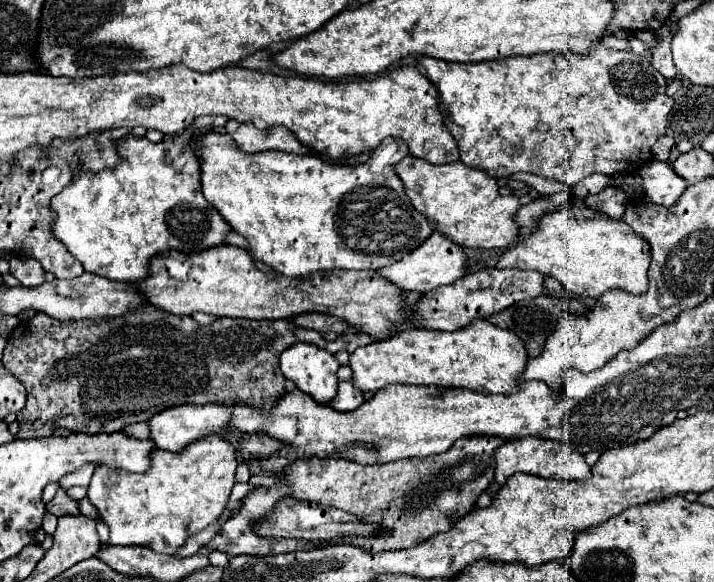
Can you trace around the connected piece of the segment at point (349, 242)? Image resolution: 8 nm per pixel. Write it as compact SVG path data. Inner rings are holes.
M206 132L196 136L196 140L192 142L192 148L198 152L198 160L200 160L200 182L202 182L202 194L204 198L220 212L220 216L230 224L230 228L244 236L250 244L250 256L254 260L260 260L268 266L272 266L278 274L284 276L308 276L312 272L318 270L332 270L332 268L342 268L342 270L378 270L382 266L390 266L390 262L396 262L398 258L402 258L402 254L418 248L430 234L432 228L426 222L426 218L422 218L422 214L418 214L414 210L414 206L410 206L406 194L402 192L402 182L398 182L398 176L392 170L392 164L397 164L404 156L408 156L408 146L400 139L388 137L374 150L374 154L370 156L370 160L362 166L356 168L348 168L348 166L338 166L338 164L328 164L322 158L316 156L296 156L296 154L288 154L288 152L258 152L258 154L246 154L240 152L234 144L234 140L228 134L216 134L216 132Z

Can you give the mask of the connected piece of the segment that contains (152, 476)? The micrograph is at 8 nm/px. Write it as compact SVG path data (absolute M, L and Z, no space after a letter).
M208 436L192 442L190 446L170 452L162 448L154 448L150 452L150 468L142 474L118 470L110 466L98 466L98 470L92 476L92 482L88 486L88 498L98 510L98 520L102 520L110 528L110 542L120 546L146 546L150 550L162 552L162 554L176 554L180 546L186 544L186 538L200 532L208 524L220 518L228 496L234 486L234 474L236 474L236 452L232 450L232 444L226 442L220 436Z

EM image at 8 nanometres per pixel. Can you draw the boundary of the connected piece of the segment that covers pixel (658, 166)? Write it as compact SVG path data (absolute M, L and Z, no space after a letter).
M652 160L650 164L642 166L640 178L644 194L652 202L662 206L672 206L680 198L682 190L688 186L688 182L682 182L682 178L678 178L678 174L670 170L668 162L658 160Z

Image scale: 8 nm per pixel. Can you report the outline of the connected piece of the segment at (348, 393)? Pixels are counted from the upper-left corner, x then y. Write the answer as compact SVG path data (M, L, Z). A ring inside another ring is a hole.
M340 382L338 384L338 394L330 402L330 406L338 412L352 412L364 402L362 392L352 384L352 382Z

